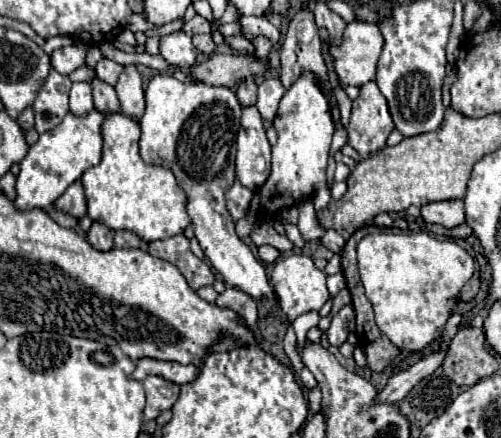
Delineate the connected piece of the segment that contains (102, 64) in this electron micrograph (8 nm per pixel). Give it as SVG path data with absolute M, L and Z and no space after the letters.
M103 57L103 59L97 63L95 73L97 73L97 77L99 77L101 81L105 81L105 83L109 83L109 85L115 85L115 81L117 81L121 69L123 69L123 67L121 67L119 63L115 63L115 61Z

